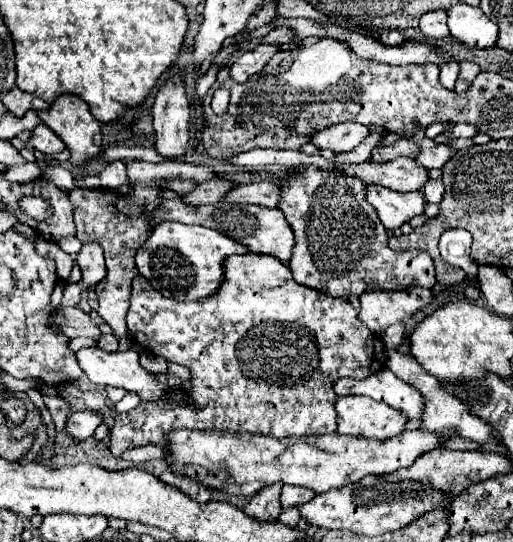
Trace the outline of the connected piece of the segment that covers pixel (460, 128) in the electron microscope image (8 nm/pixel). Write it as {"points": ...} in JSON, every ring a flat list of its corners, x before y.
{"points":[[457,124,453,130,441,132,443,136,453,136,453,138,473,138,477,134,477,128,471,124]]}

